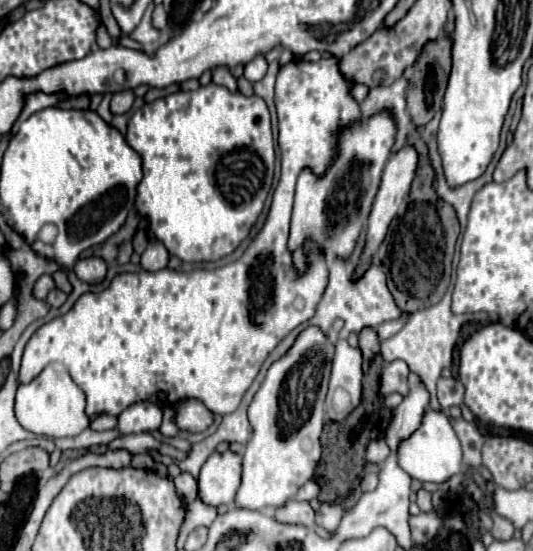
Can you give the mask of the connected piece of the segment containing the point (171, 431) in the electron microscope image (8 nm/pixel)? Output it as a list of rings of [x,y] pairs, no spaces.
[[[165,409],[165,417],[163,417],[163,425],[159,427],[159,433],[165,435],[165,437],[175,437],[175,435],[179,435],[179,429],[177,429],[175,423],[173,423],[173,411],[171,411],[171,409]]]

